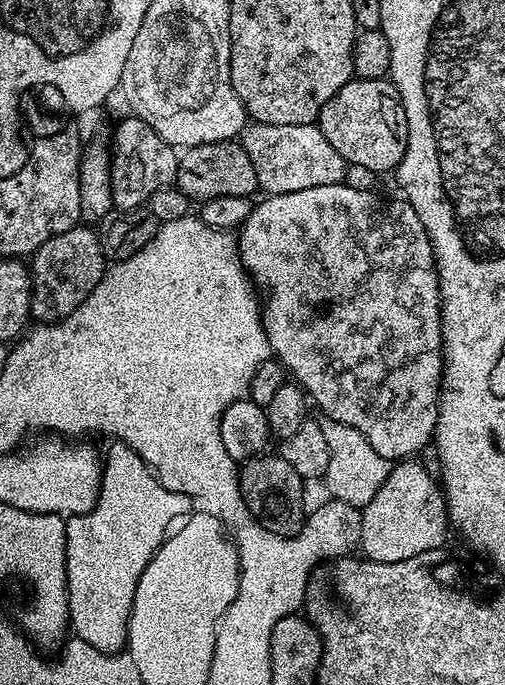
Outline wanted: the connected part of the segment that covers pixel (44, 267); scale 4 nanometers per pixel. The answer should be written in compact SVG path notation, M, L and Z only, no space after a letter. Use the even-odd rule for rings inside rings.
M77 226L62 234L54 234L54 238L42 242L30 257L31 319L45 324L64 320L92 293L94 286L98 286L105 271L106 257L95 227Z

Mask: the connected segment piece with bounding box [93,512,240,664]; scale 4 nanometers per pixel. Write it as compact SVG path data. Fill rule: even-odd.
M208 512L193 513L184 523L178 532L173 531L160 545L158 551L152 556L147 564L146 570L139 576L136 583L135 596L133 600L128 600L128 616L124 616L124 640L116 644L116 648L95 648L96 655L107 656L110 660L127 659L130 664L215 664L216 650L219 647L220 624L223 623L224 616L231 611L233 604L236 604L237 588L240 585L240 561L237 554L236 545L227 534L225 525L216 516Z

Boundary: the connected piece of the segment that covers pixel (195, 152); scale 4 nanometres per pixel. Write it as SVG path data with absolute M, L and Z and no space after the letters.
M231 140L183 149L176 161L174 184L192 202L205 202L223 196L252 198L260 188L258 174L254 174L254 165L250 163L250 154L246 154L243 146Z

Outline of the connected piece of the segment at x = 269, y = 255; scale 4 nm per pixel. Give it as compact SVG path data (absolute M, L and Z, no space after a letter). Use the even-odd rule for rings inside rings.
M346 182L331 184L330 186L310 186L306 190L294 190L290 194L278 194L277 196L269 195L268 200L264 200L261 204L257 203L251 214L246 218L244 224L238 228L238 243L240 246L240 261L244 264L244 271L252 277L253 281L258 285L259 291L262 293L262 319L264 321L264 329L266 330L266 338L272 347L272 356L284 365L285 373L296 384L304 390L310 397L311 403L317 404L324 411L323 415L329 420L350 426L354 430L358 430L358 434L362 434L366 438L366 442L370 442L370 446L374 446L374 450L378 454L382 454L382 458L386 458L389 462L397 462L415 457L423 450L424 447L433 443L436 434L436 423L438 422L438 410L440 409L440 383L444 377L444 338L440 329L440 276L436 273L436 259L432 253L432 243L426 234L426 226L422 226L422 218L418 218L418 214L414 214L414 210L403 199L396 200L393 204L387 204L384 200L376 197L375 191L367 188L352 188Z

